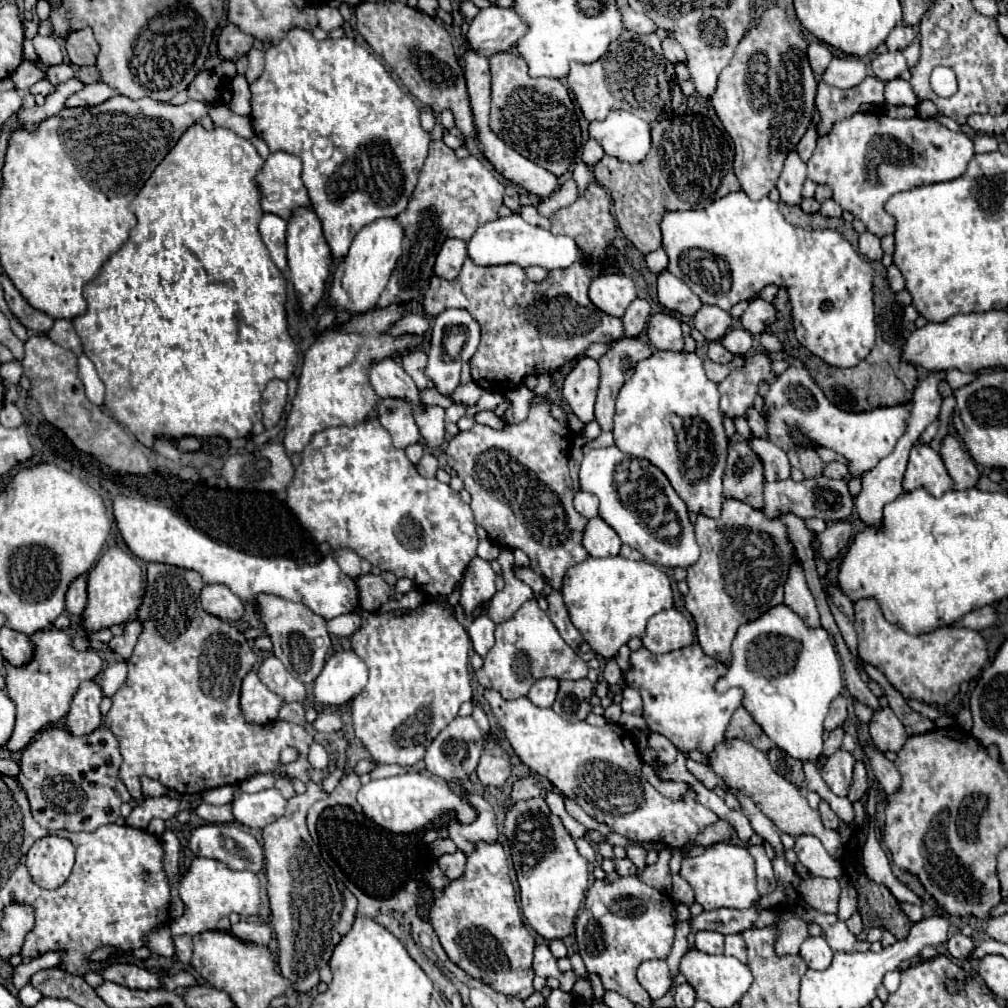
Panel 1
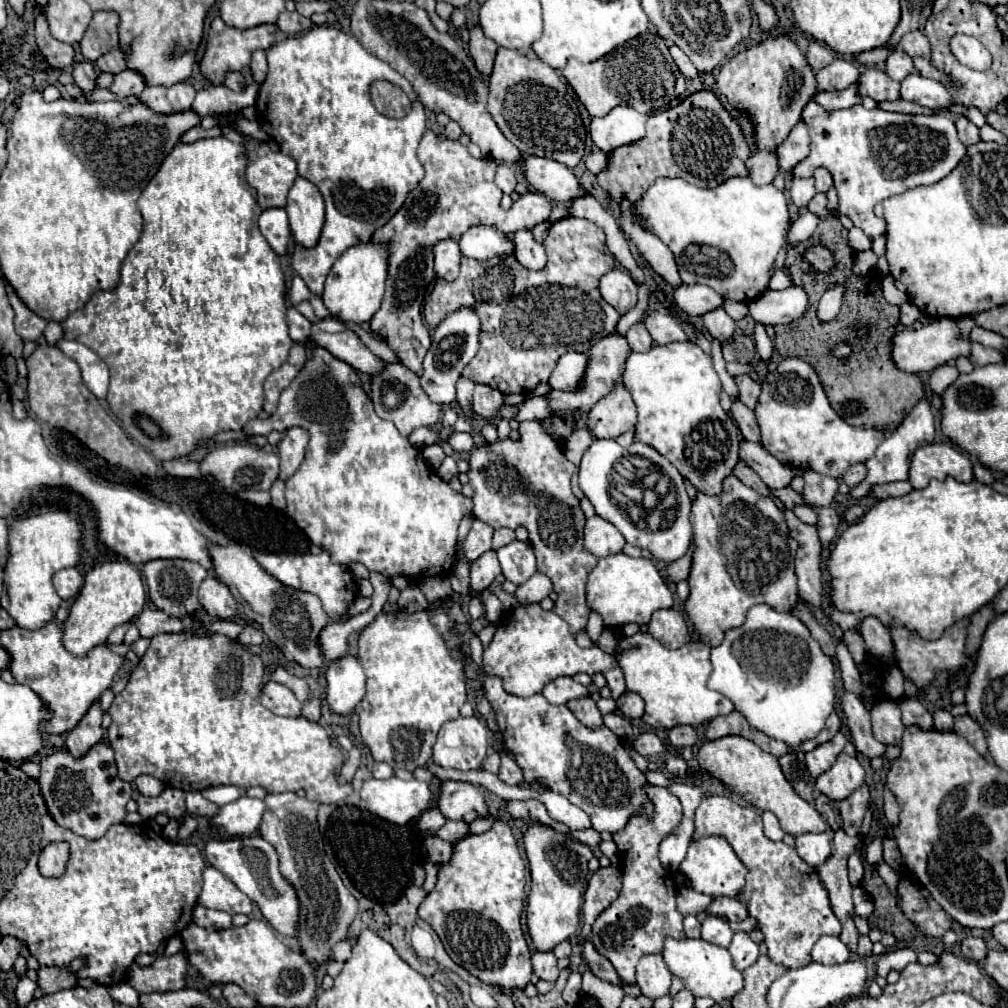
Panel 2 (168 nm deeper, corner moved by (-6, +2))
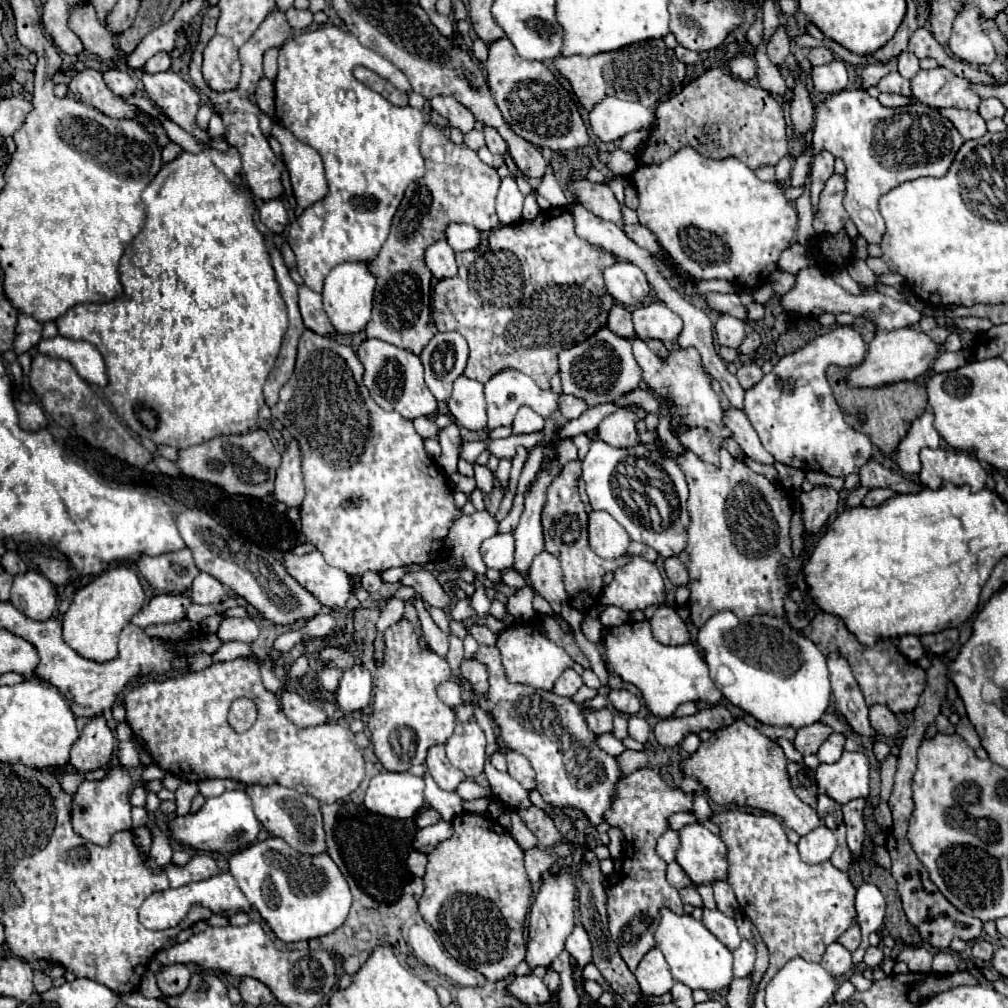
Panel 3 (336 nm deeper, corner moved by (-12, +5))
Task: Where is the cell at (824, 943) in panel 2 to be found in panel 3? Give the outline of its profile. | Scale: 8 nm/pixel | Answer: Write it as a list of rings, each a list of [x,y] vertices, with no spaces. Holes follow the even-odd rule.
[[[834,942],[826,948],[820,964],[832,978],[842,978],[852,970],[852,954],[846,948],[842,948],[842,944]]]

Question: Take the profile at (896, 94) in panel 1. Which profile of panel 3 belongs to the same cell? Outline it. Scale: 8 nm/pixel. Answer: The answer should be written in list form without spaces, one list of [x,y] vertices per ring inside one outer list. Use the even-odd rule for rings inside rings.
[[[942,66],[920,70],[912,78],[912,94],[918,102],[928,104],[930,108],[978,110],[982,102],[966,78],[960,78]]]

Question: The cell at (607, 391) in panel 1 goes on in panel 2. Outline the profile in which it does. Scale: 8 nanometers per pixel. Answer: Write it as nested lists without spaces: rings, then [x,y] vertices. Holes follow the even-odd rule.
[[[618,379],[614,389],[588,413],[588,427],[598,439],[616,439],[620,433],[634,429],[634,423],[636,405],[622,379]]]

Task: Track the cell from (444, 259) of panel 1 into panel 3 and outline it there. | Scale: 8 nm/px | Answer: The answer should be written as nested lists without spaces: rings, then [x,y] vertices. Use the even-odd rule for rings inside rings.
[[[438,240],[426,250],[426,266],[438,280],[456,276],[458,270],[456,270],[454,250],[446,244],[446,240]]]

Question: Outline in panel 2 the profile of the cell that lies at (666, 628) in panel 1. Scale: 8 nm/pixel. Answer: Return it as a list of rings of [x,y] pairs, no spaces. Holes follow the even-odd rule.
[[[660,609],[648,623],[648,633],[668,649],[678,649],[690,641],[686,619],[676,609]]]

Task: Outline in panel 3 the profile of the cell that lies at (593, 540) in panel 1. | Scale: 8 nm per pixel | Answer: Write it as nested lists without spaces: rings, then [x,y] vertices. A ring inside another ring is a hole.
[[[608,512],[588,514],[588,536],[590,548],[602,558],[618,558],[628,552],[630,538]]]

